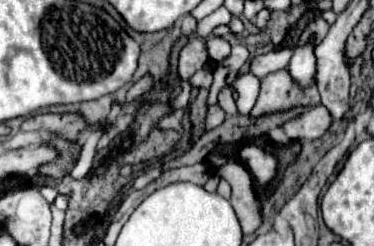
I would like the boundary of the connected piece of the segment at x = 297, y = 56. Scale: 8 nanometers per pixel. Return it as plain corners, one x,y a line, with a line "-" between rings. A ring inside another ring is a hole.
312,43
296,49
288,65
288,73
294,79
294,83
298,83
298,87
310,87
316,81
316,59
312,49

